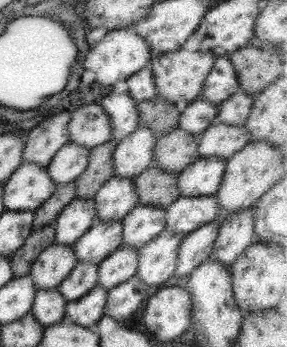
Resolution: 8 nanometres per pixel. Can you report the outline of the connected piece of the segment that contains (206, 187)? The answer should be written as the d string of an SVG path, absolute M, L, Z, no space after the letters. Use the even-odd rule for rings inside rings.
M219 157L198 158L177 173L176 187L181 197L214 195L219 189L225 168L225 160Z

